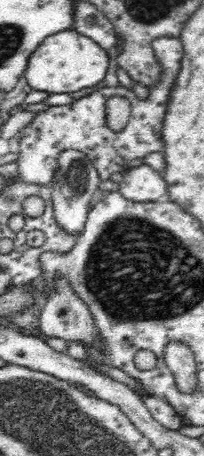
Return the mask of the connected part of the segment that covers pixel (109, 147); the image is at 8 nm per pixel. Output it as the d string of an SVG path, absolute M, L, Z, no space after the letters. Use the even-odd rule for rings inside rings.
M159 37L152 41L152 47L155 51L155 57L161 61L165 67L162 82L153 89L149 89L149 98L141 100L132 90L125 87L107 87L99 89L82 99L73 101L69 105L51 106L46 110L37 113L35 120L28 125L26 132L21 135L19 142L18 172L19 182L22 184L51 185L53 177L58 169L58 156L65 150L81 151L89 157L92 163L95 163L101 180L107 180L115 172L124 173L131 168L141 166L145 163L145 156L151 152L163 151L165 149L165 139L163 139L163 122L167 114L167 106L174 92L176 80L181 72L181 60L183 60L183 43L177 38ZM119 96L126 98L131 104L131 114L126 126L119 132L111 130L105 125L104 104L113 98Z

